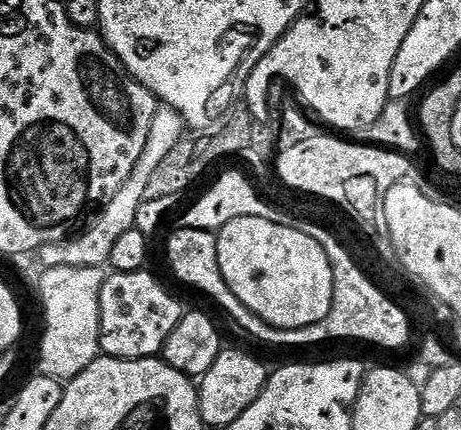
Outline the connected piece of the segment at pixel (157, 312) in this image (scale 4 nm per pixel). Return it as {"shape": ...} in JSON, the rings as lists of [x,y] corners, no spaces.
{"shape":[[[142,269],[139,271],[118,271],[116,273],[110,274],[106,278],[105,283],[101,287],[101,292],[99,293],[99,323],[98,323],[98,345],[100,347],[101,355],[110,355],[113,359],[147,359],[150,357],[157,357],[162,354],[165,342],[169,334],[175,329],[175,325],[180,321],[183,308],[181,308],[181,303],[176,299],[175,296],[169,295],[169,291],[156,279],[153,275],[148,275],[148,270]]]}

